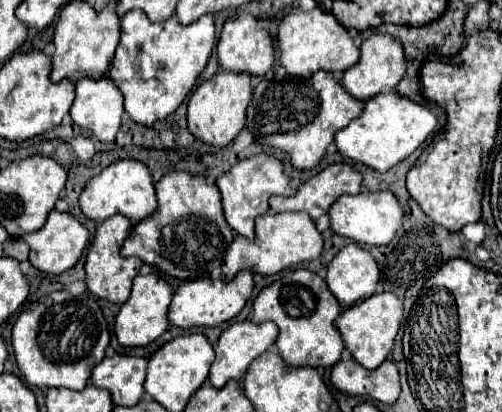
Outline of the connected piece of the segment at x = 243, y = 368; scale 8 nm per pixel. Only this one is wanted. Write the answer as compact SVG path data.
M243 321L243 323L229 325L221 333L221 337L215 345L215 355L217 357L215 357L215 363L211 365L211 371L209 371L209 383L219 389L229 379L243 379L249 365L253 363L253 359L257 359L261 353L265 353L275 343L277 335L279 335L279 329L275 327L273 321L267 321L267 323L261 323L261 325L257 325L253 321Z

